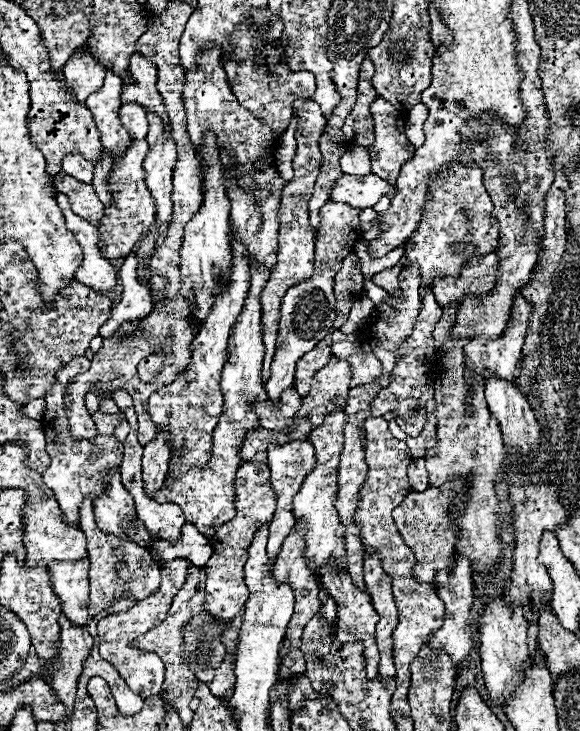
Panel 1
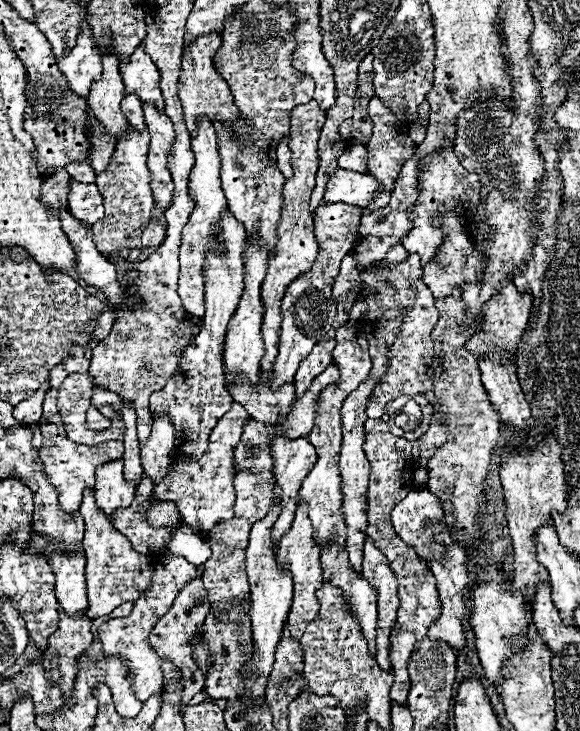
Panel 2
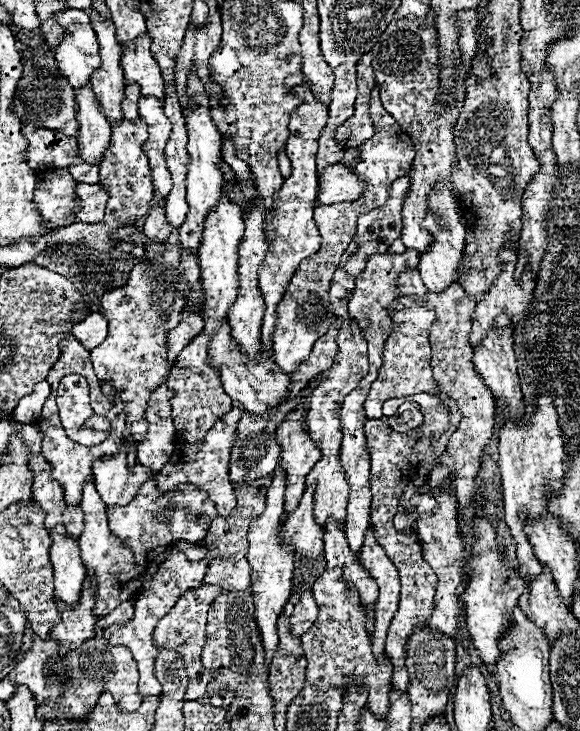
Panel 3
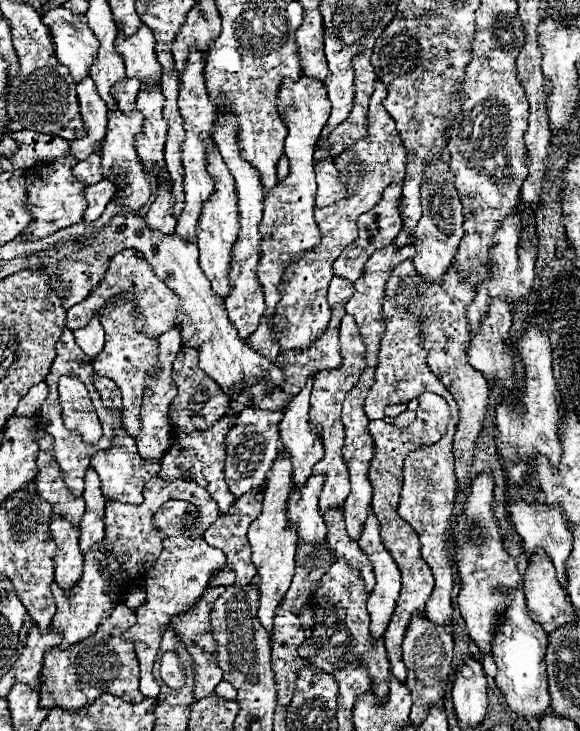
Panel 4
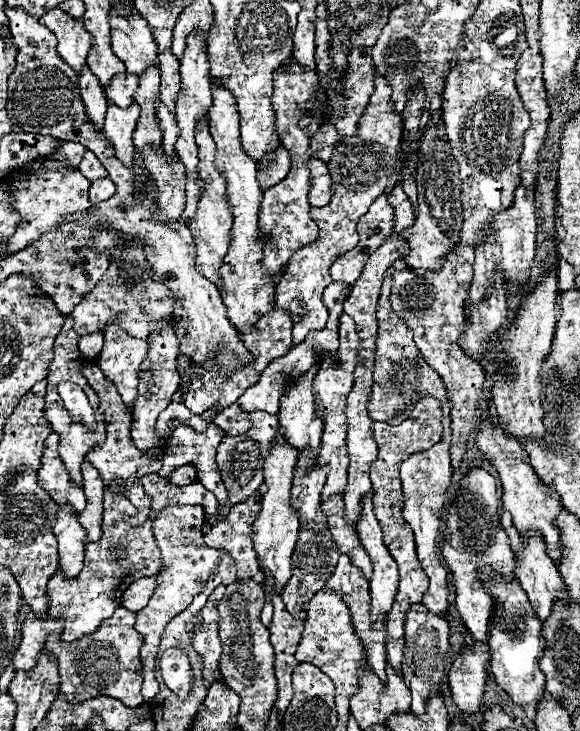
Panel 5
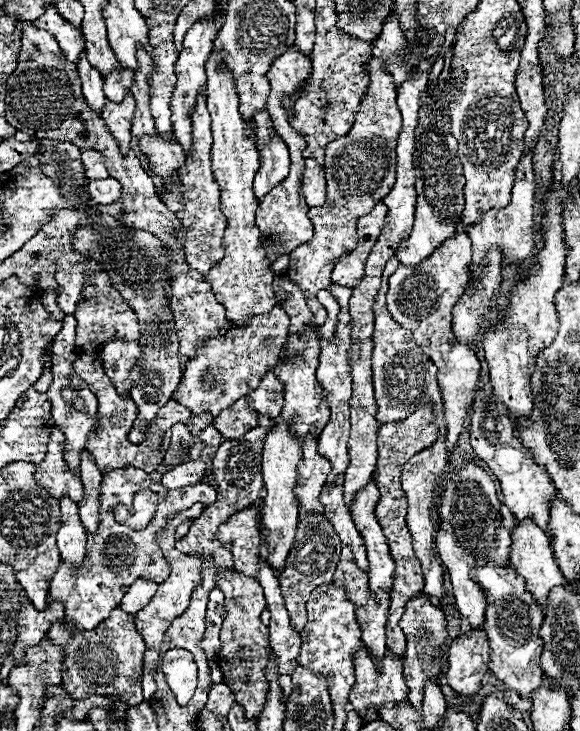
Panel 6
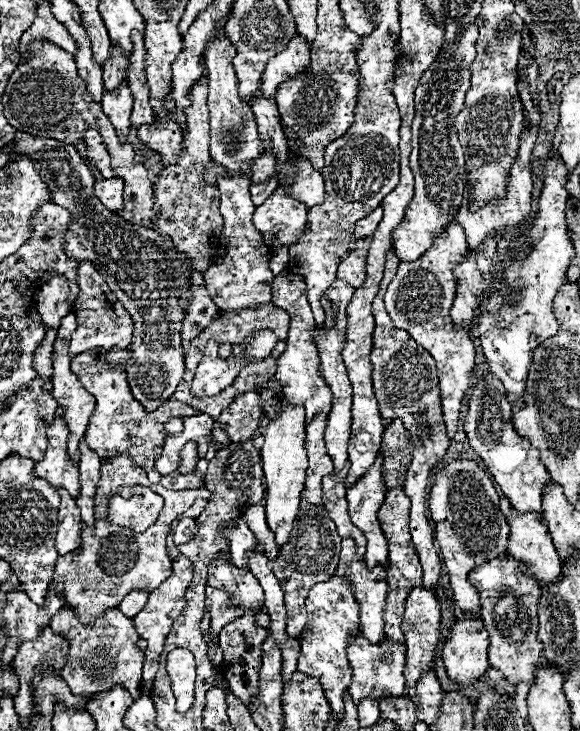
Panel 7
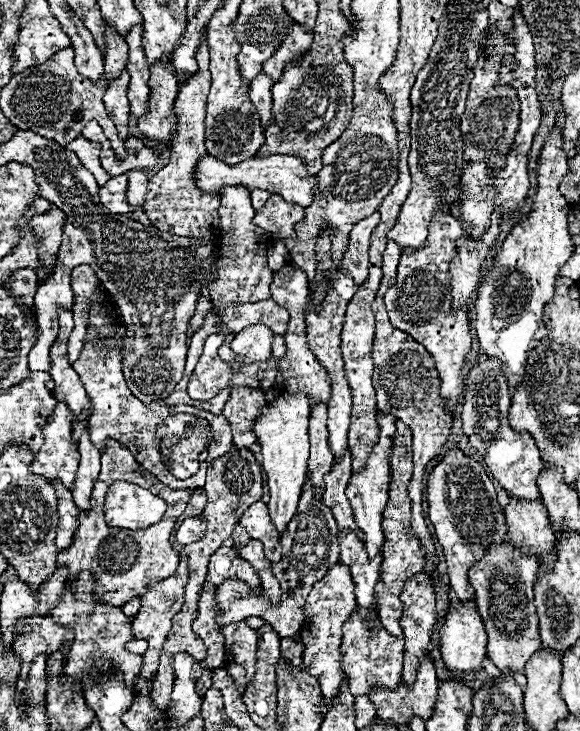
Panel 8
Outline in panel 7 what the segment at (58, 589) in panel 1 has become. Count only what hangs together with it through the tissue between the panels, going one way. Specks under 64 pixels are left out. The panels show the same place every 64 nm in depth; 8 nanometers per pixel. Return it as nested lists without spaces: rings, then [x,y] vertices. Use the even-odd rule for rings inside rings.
[[[60,490],[58,492],[62,498],[60,504],[60,524],[58,524],[58,532],[56,532],[56,550],[66,556],[66,554],[74,554],[76,550],[82,548],[82,536],[80,536],[80,508],[76,506],[74,498]]]

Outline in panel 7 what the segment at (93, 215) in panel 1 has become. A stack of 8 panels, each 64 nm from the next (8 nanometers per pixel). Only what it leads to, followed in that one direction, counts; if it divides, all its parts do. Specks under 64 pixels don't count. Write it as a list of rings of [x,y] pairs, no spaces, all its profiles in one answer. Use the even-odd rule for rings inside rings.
[[[118,178],[110,180],[100,180],[94,184],[94,196],[110,210],[120,210],[122,208],[122,184]]]

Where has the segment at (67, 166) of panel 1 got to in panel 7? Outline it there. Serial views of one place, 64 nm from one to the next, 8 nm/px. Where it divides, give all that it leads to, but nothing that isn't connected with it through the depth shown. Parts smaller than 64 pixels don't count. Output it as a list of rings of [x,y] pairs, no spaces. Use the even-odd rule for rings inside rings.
[[[90,128],[90,132],[84,134],[84,140],[86,140],[86,158],[90,160],[90,164],[102,174],[102,178],[112,178],[114,174],[110,170],[110,156],[108,156],[96,128]]]

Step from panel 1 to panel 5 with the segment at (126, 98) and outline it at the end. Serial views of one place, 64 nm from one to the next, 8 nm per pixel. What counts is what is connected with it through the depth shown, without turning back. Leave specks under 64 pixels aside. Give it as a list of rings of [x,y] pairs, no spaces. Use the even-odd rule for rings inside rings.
[[[110,10],[110,26],[112,50],[126,64],[128,74],[142,76],[150,66],[158,68],[156,42],[148,24],[144,24],[136,10],[132,10],[128,18],[120,18]]]

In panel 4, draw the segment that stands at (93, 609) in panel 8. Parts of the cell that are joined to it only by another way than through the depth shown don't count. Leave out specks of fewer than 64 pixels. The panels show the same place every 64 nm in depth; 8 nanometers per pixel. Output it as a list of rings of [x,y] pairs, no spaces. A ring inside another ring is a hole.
[[[120,604],[118,612],[112,612],[100,626],[94,638],[82,640],[76,644],[76,648],[68,648],[60,652],[58,648],[52,648],[44,654],[44,682],[40,694],[40,708],[64,708],[68,712],[76,712],[80,708],[86,708],[102,694],[114,694],[122,698],[126,704],[140,704],[144,696],[138,692],[140,672],[138,672],[138,660],[134,654],[132,644],[122,640],[120,632],[124,628],[130,628],[136,622],[134,610]]]

